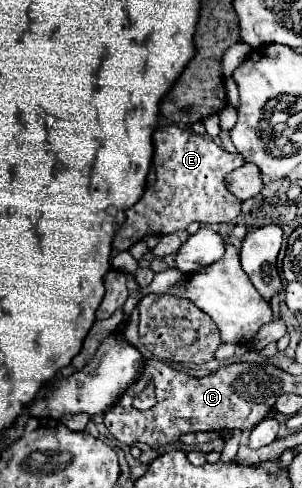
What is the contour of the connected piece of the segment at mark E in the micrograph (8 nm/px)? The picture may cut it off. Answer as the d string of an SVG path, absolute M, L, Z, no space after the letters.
M167 125L167 127L159 127L153 133L153 169L155 169L155 183L149 185L143 193L143 197L125 211L127 219L121 225L121 229L117 231L115 239L113 239L113 249L115 251L127 251L133 243L149 237L149 235L169 235L169 233L177 233L187 229L189 223L197 221L201 225L213 225L213 223L231 223L239 213L241 213L241 201L233 199L233 195L229 195L229 191L225 189L225 175L237 167L241 167L245 161L241 159L241 155L237 153L227 153L223 151L217 143L213 143L213 139L195 135L187 129L181 129L177 125Z

